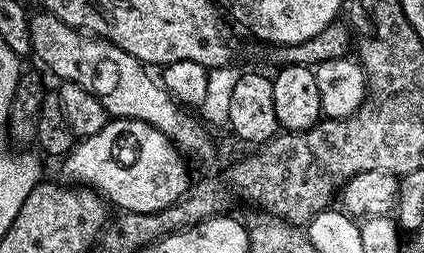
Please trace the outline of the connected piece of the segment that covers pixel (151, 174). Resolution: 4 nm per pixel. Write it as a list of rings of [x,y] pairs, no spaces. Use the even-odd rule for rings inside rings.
[[[112,118],[100,134],[79,139],[73,150],[61,157],[60,164],[67,181],[93,188],[118,210],[152,214],[172,206],[190,191],[192,179],[185,159],[187,157],[165,134],[156,130],[156,126],[143,120]]]

